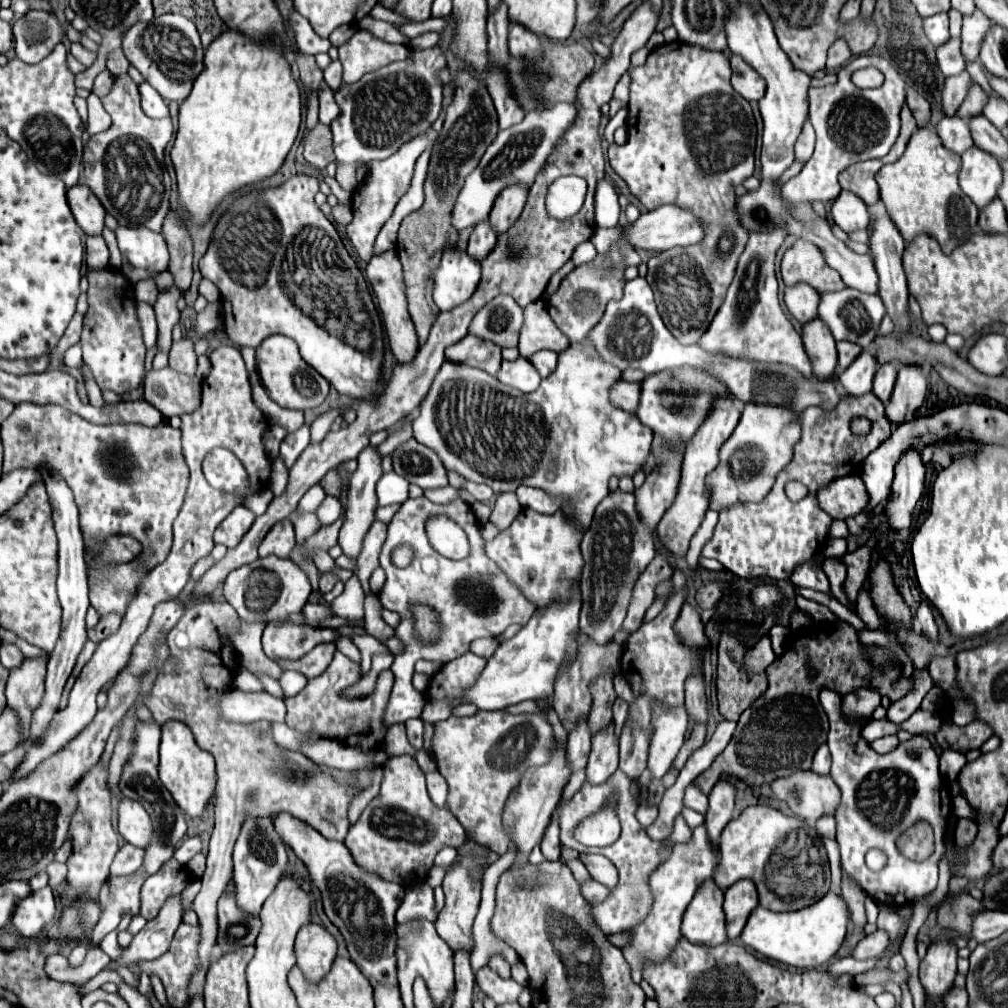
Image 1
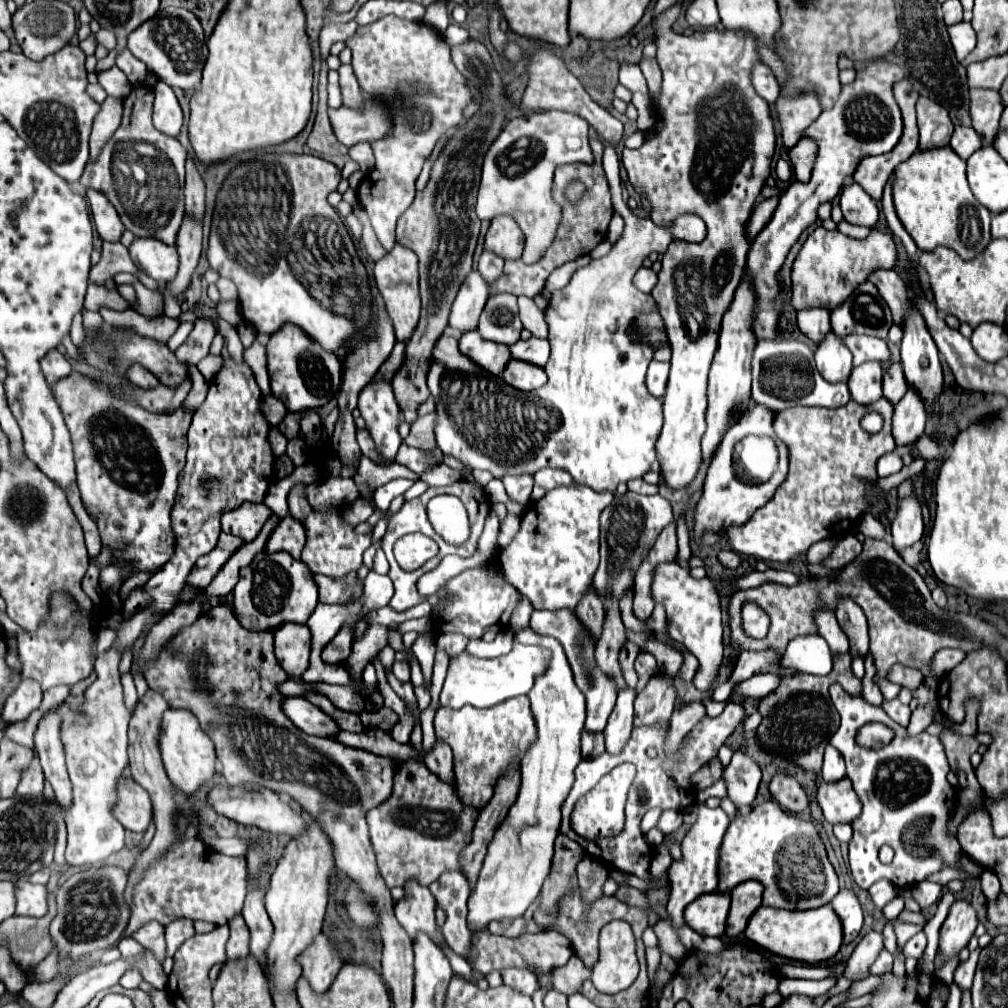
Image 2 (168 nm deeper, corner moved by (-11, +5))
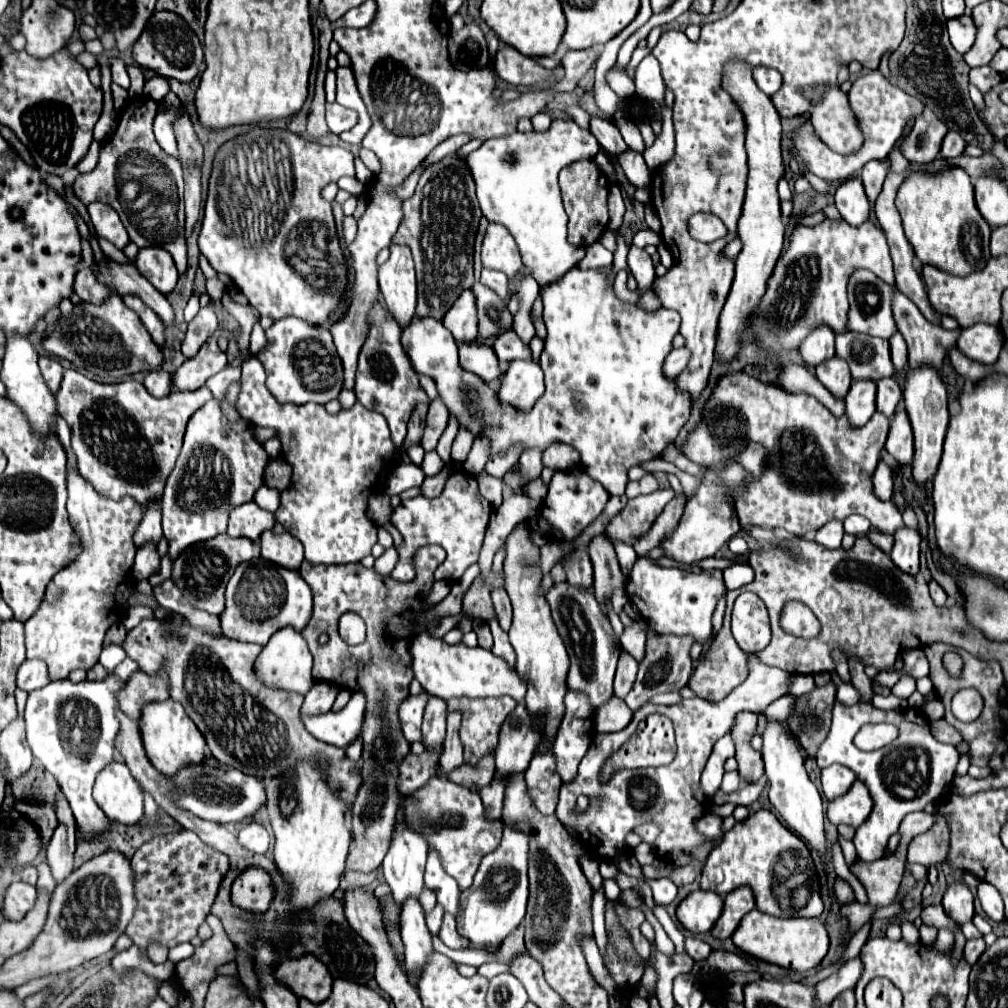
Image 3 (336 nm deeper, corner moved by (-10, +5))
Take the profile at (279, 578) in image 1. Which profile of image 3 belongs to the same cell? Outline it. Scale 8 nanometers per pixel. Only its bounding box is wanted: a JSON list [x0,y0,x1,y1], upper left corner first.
[221,560,313,646]

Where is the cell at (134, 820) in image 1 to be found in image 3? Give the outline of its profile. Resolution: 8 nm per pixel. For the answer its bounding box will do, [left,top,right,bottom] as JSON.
[93,762,143,824]

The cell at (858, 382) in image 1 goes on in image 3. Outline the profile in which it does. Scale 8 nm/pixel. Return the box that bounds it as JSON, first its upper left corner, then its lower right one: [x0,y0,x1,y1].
[845,380,875,428]

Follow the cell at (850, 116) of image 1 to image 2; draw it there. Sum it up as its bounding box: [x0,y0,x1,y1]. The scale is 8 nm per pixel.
[748,60,904,340]

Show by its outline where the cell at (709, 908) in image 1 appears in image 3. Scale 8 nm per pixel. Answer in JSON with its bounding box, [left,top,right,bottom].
[677,890,723,934]

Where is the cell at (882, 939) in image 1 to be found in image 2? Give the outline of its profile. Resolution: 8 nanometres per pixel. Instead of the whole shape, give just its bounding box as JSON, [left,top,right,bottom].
[844,932,884,982]

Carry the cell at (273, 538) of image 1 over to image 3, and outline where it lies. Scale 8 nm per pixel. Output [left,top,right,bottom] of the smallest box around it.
[261,524,303,570]

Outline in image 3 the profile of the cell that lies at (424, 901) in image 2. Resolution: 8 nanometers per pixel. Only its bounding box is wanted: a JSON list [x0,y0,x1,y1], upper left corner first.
[381,826,427,906]

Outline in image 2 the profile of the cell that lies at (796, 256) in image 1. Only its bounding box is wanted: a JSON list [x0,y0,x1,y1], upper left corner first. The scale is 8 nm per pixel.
[790,226,896,310]

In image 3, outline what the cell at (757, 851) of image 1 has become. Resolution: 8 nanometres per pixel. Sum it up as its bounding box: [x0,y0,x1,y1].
[701,810,825,918]

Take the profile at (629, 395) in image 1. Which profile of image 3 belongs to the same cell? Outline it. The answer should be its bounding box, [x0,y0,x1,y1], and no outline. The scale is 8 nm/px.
[663,348,689,382]

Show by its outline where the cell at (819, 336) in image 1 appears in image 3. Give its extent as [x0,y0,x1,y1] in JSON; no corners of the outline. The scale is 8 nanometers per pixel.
[815,356,851,398]

